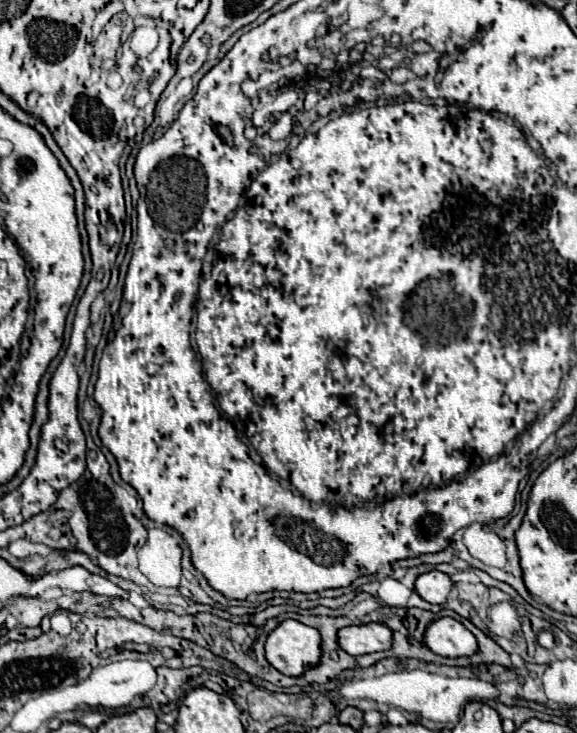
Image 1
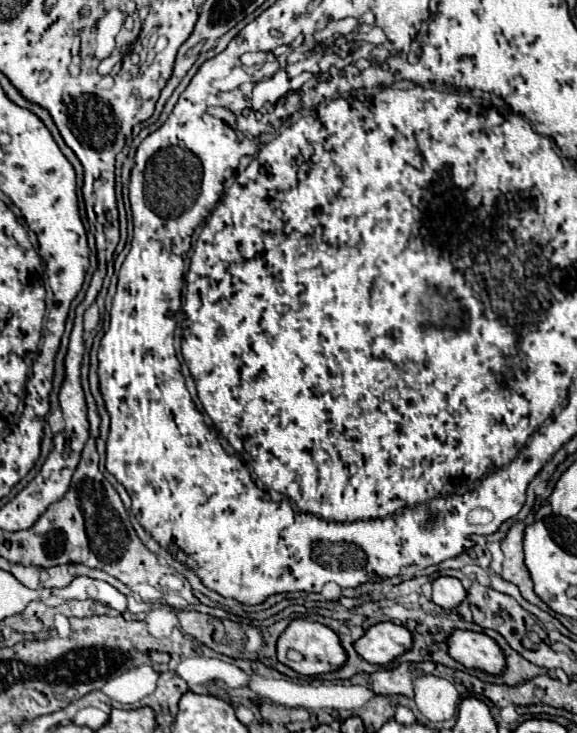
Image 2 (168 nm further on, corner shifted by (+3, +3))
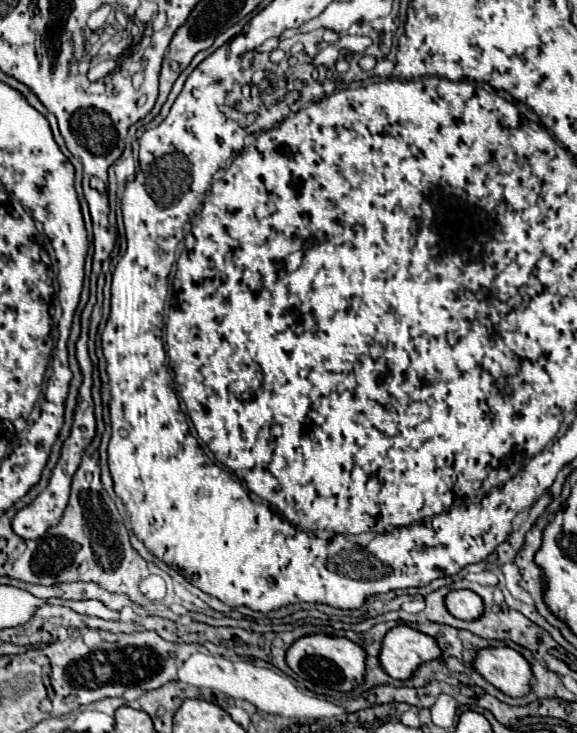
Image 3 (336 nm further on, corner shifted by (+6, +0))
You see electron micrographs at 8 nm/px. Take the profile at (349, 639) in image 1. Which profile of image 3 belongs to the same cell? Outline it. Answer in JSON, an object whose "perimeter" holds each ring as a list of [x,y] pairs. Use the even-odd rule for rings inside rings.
{"perimeter":[[[400,624],[386,632],[378,660],[388,676],[406,680],[412,676],[412,670],[418,664],[434,660],[438,656],[440,648],[432,636]]]}

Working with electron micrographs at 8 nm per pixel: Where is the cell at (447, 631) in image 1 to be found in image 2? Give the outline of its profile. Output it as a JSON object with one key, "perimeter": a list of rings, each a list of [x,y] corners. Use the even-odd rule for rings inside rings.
{"perimeter":[[[453,631],[447,645],[451,657],[469,669],[477,669],[487,675],[503,675],[507,669],[503,649],[485,633]]]}

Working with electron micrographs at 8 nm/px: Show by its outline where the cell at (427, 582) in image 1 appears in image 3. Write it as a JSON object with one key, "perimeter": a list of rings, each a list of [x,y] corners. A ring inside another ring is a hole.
{"perimeter":[[[452,590],[444,598],[446,610],[460,620],[474,620],[484,610],[482,598],[470,590]]]}

